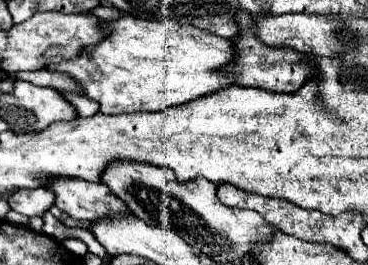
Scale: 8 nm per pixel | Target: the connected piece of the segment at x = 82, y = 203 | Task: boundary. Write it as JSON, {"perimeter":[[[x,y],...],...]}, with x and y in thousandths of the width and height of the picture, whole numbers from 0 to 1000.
{"perimeter":[[[160,672],[139,687],[133,709],[155,732],[149,777],[209,830],[258,838],[258,823],[280,823],[280,808],[345,792],[285,694],[231,687],[215,672]]]}

